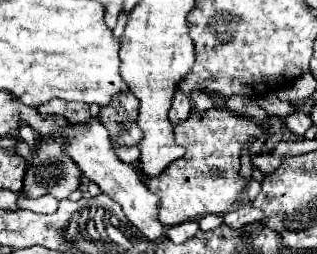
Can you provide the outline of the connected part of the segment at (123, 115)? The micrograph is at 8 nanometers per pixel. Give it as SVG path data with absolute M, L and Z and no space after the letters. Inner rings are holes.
M123 92L123 96L115 96L111 104L101 108L99 120L105 128L111 130L111 140L121 140L119 136L131 136L129 144L141 140L141 128L137 128L137 108L139 100L131 92Z

